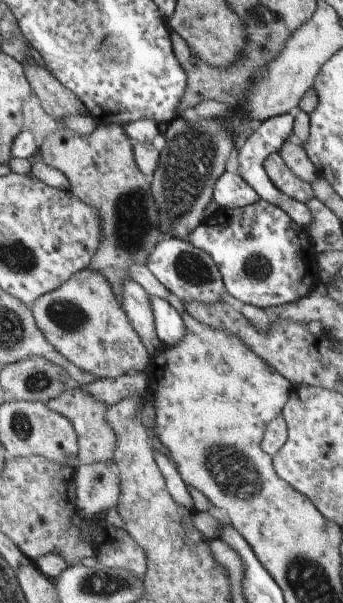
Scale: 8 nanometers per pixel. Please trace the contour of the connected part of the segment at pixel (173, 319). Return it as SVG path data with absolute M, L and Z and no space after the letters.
M150 295L150 308L154 312L158 338L163 346L165 348L172 348L174 344L178 346L186 334L186 324L181 314L166 300L152 295Z

